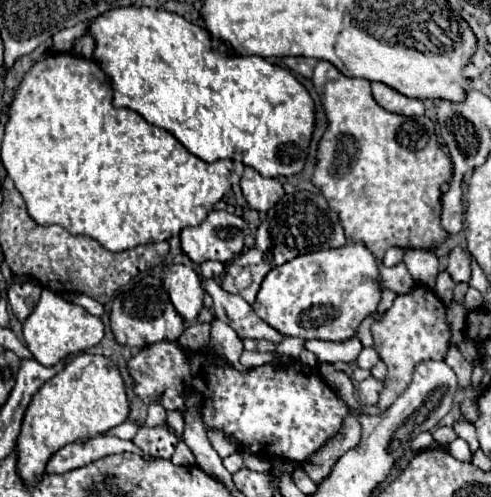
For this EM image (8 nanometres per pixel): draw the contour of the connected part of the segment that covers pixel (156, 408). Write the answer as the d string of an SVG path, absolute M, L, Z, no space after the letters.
M151 405L147 411L147 419L145 419L145 427L155 427L155 425L163 425L163 421L167 419L167 413L161 405Z

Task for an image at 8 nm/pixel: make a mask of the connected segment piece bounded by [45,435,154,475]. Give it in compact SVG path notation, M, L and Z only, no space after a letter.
M99 435L93 439L85 439L81 443L69 443L65 447L61 447L59 451L55 451L51 455L51 459L47 461L45 473L55 473L55 475L63 475L67 471L85 467L105 455L113 455L113 453L133 452L145 457L145 459L154 459L153 456L143 453L139 448L133 445L133 441L123 441L117 437L109 437L109 435Z

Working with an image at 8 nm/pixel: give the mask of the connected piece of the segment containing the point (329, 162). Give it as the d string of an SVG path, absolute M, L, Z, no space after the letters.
M319 61L313 71L313 87L321 97L327 129L317 143L317 165L311 183L327 199L329 207L339 215L339 223L345 229L345 237L363 243L377 259L383 259L389 247L423 249L435 253L435 249L449 237L441 227L441 185L451 179L453 163L447 153L441 151L435 123L421 117L395 115L379 107L371 95L367 79L345 77L329 61Z

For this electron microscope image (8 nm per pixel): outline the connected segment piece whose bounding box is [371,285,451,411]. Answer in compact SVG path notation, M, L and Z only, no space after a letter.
M415 285L409 293L397 295L393 305L383 313L379 321L371 325L373 333L373 349L379 353L381 361L389 367L385 389L379 395L377 407L385 411L411 383L413 367L425 359L445 359L445 351L449 347L451 327L445 317L445 305L441 299L425 285Z

